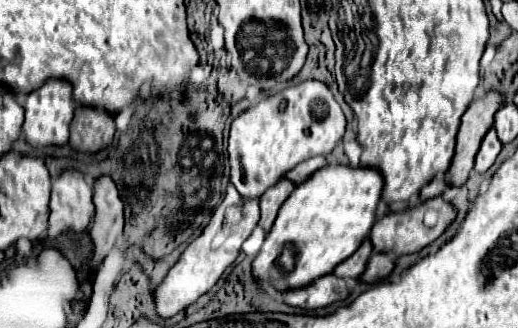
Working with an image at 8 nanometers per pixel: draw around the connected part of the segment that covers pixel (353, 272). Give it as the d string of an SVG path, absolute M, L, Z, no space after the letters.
M365 238L363 244L357 248L357 252L353 252L353 256L349 256L349 260L337 264L337 268L333 270L333 274L339 276L339 278L347 278L347 276L349 278L359 278L361 272L365 270L365 264L367 264L369 256L371 256L371 250L373 250L373 246Z

